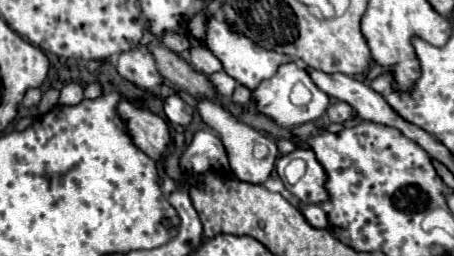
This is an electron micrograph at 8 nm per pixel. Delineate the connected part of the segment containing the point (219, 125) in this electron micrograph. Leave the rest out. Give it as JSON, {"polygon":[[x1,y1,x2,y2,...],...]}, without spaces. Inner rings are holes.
{"polygon":[[199,97,199,99,197,99,197,111,199,111,203,123,205,123,209,129,213,129,213,131,221,137,221,143,223,143,223,147,225,147,225,151,227,151,229,165,231,165,233,173,237,175,237,179,247,181,247,183,263,183,263,181,271,175,271,171,273,171,273,167,275,167,275,159,277,159,277,155,279,155,279,149,277,149,277,145,275,145,273,139,261,135,261,133,255,131,253,127,249,127,249,125,245,125,243,121,239,121,235,115,231,115,231,113,229,113,219,101,215,101,215,99],[259,143,263,143,263,145,269,147,269,153,267,153,265,159,255,159,255,155,253,155,255,145,259,145]]}

